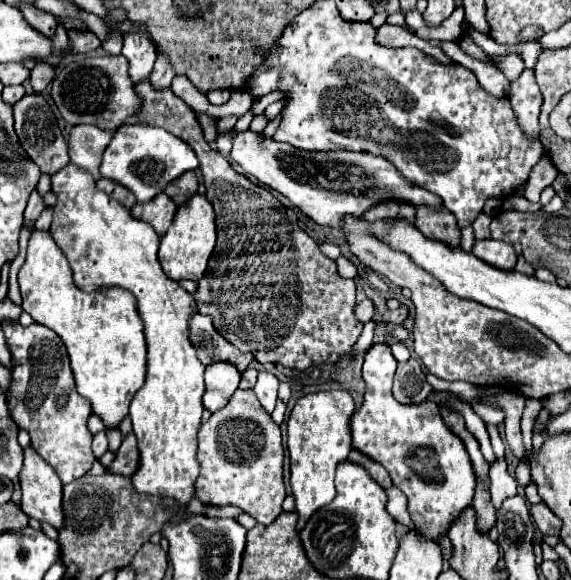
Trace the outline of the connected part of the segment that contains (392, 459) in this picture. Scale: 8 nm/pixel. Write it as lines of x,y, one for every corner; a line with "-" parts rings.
375,343
363,363
363,379
367,383
365,401
351,415
351,447
381,463
407,499
415,529
427,539
439,539
449,533
459,515
471,507
475,491
475,471
463,443
439,419
439,409
433,401
421,405
401,405
391,395
393,373
397,361
389,345

